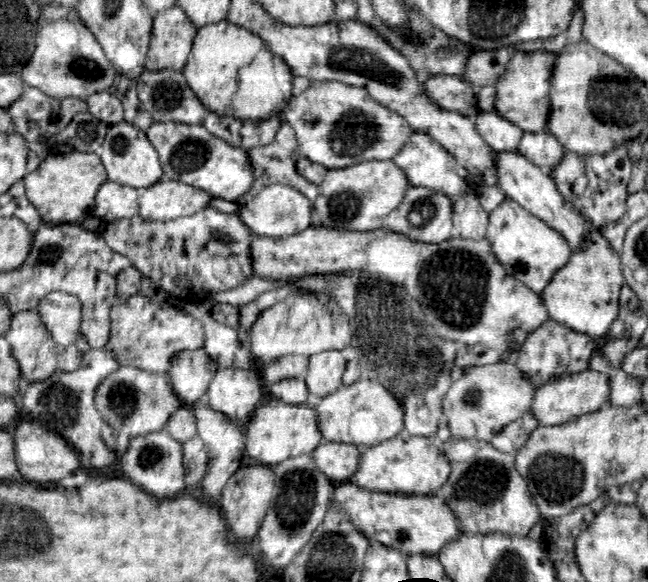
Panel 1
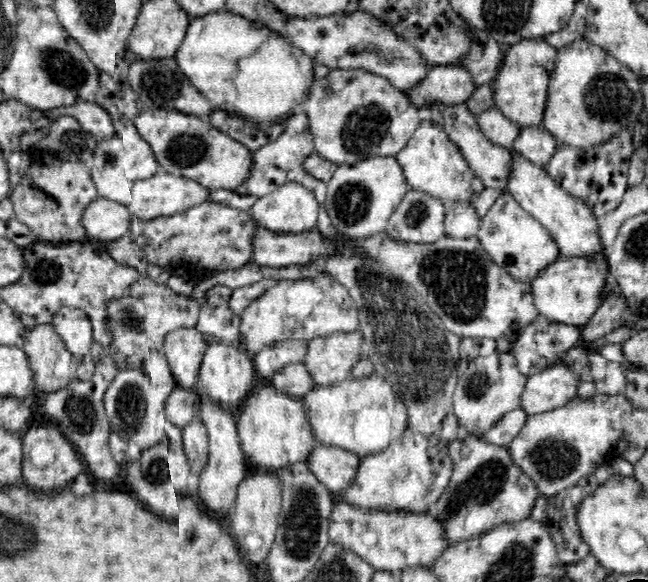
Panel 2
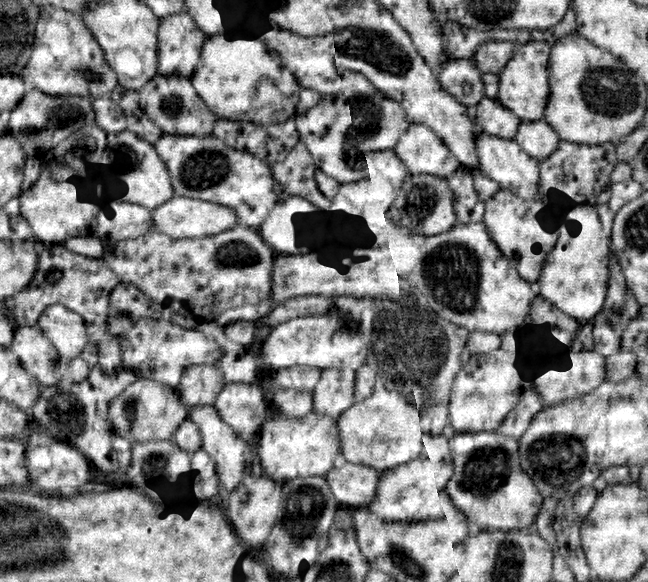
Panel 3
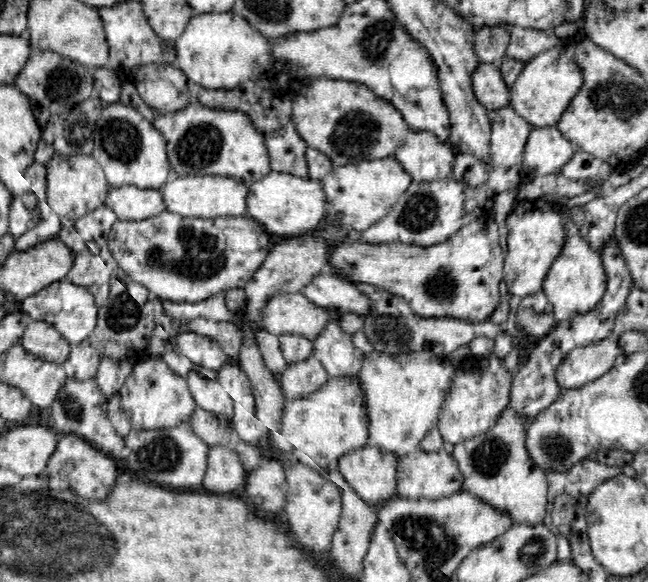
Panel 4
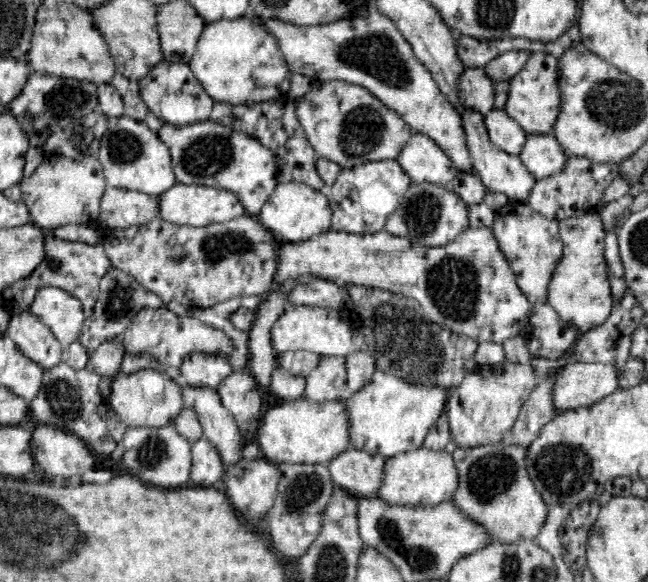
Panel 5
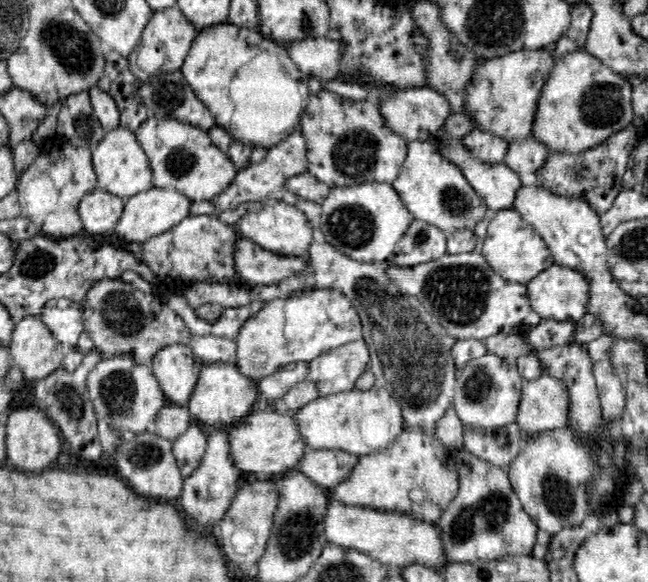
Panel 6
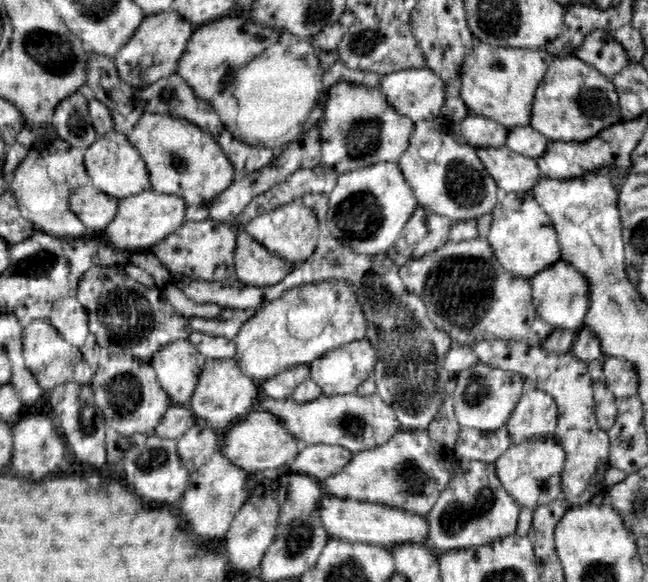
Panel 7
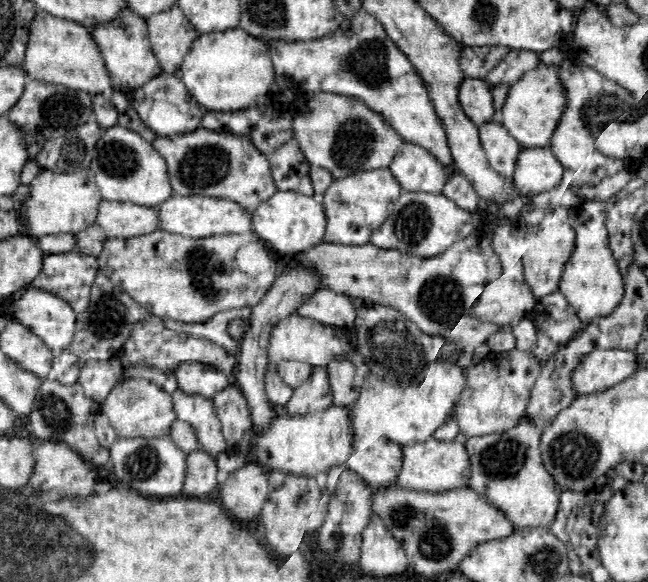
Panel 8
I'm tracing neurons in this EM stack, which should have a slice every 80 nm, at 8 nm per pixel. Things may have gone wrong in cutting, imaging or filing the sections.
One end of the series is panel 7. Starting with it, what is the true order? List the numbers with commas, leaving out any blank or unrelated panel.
7, 6, 2, 1, 3, 5, 8, 4

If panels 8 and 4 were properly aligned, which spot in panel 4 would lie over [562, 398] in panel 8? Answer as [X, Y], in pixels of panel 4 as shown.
[538, 396]

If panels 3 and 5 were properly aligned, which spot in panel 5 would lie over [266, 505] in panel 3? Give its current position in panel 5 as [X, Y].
[263, 493]

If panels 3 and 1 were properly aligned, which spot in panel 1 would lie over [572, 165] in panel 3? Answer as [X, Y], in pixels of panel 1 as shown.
[583, 179]

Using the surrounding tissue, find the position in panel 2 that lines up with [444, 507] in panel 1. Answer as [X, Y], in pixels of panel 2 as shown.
[443, 516]

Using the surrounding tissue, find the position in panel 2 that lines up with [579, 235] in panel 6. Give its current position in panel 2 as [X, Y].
[584, 230]

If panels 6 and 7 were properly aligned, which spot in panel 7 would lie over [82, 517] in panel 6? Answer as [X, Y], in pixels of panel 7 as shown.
[89, 525]

